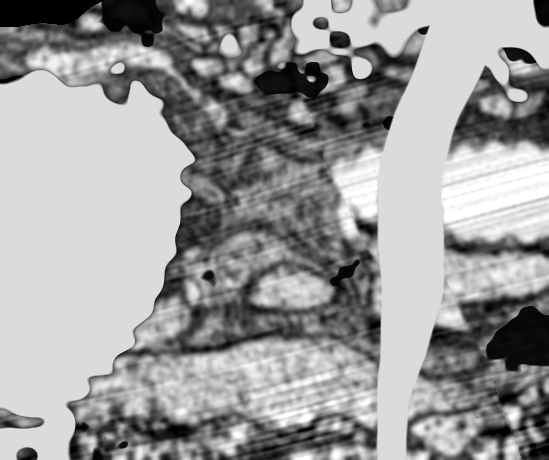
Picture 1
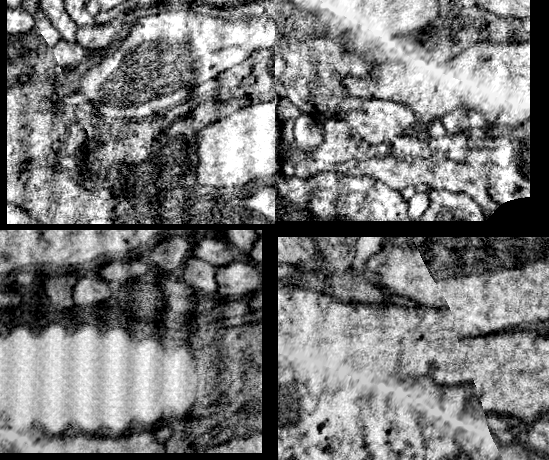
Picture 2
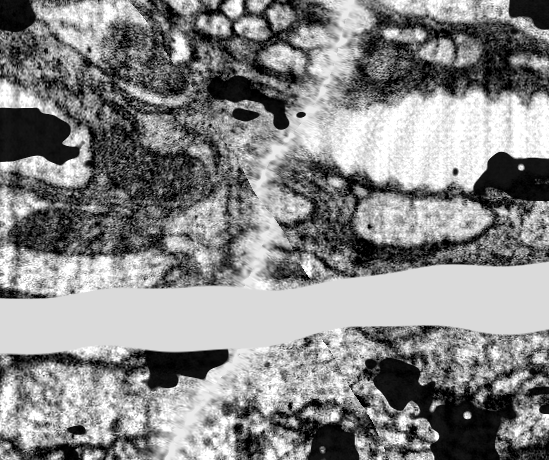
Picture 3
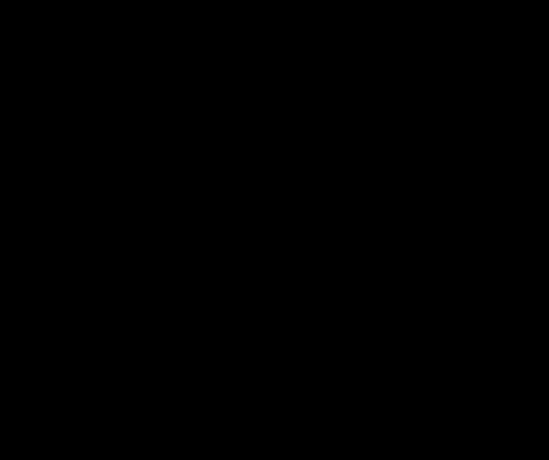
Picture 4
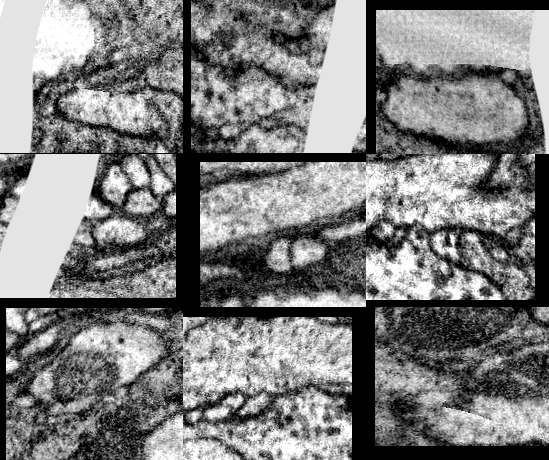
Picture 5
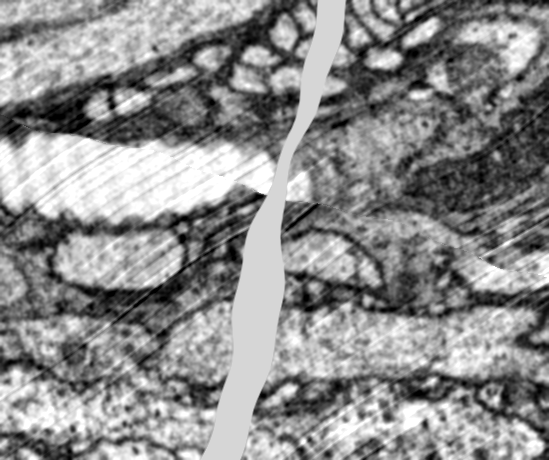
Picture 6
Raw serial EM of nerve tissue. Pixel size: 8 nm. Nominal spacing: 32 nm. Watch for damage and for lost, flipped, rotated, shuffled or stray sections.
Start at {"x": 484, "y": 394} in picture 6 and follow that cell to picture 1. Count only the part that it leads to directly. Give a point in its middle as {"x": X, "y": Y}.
{"x": 87, "y": 441}

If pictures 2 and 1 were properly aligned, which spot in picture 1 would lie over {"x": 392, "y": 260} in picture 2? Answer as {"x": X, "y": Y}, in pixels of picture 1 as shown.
{"x": 165, "y": 308}

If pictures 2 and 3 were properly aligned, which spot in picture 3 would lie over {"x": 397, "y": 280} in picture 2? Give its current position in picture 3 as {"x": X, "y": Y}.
{"x": 151, "y": 279}

